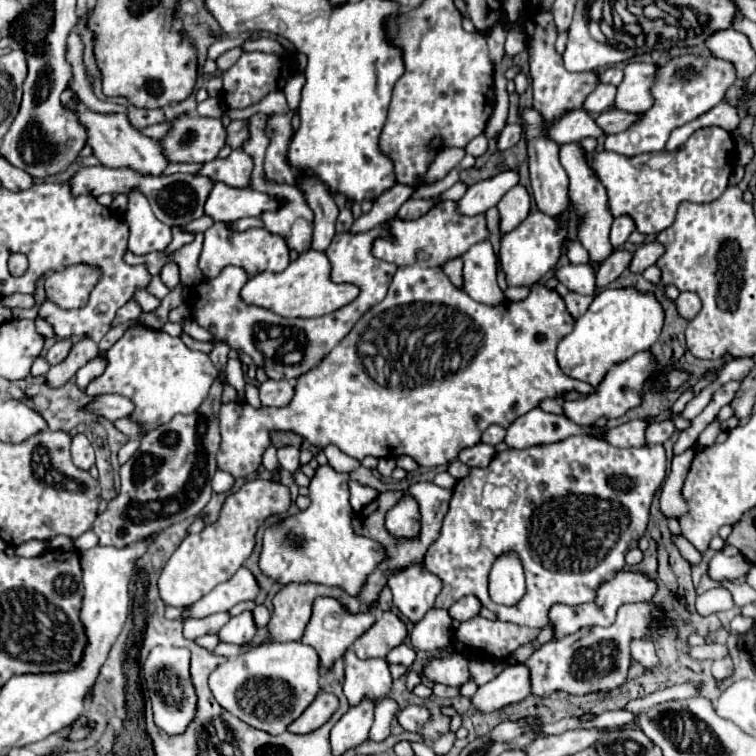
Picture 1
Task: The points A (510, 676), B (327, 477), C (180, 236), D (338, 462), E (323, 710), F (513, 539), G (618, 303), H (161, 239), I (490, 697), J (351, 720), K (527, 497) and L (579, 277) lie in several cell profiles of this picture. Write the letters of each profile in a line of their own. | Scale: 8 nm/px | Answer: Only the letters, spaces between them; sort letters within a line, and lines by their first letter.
A I
B
C
D
E
F K
G
H
J
L

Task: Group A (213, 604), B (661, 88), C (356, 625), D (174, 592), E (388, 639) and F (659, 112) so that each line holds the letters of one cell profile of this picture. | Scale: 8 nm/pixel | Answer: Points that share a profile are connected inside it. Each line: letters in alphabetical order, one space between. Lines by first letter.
A
B F
C
D
E

